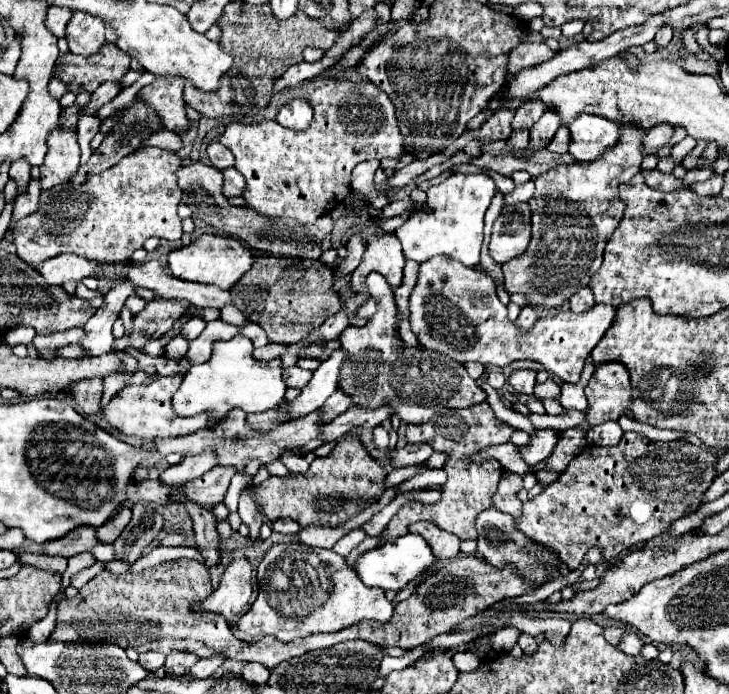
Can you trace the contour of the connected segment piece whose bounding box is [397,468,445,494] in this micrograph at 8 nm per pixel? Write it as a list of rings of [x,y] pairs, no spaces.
[[[425,470],[405,482],[399,484],[397,488],[397,494],[401,492],[411,492],[411,490],[423,490],[423,488],[429,488],[429,486],[437,486],[437,484],[443,484],[445,482],[445,472],[439,470]]]

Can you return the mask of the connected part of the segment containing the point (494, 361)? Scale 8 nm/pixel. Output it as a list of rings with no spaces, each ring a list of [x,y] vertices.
[[[433,256],[419,266],[417,284],[409,296],[409,310],[411,310],[409,314],[411,328],[419,344],[425,344],[425,348],[437,348],[437,352],[445,352],[447,356],[461,364],[481,362],[483,366],[507,366],[515,360],[533,360],[543,364],[545,370],[553,372],[557,378],[573,384],[579,382],[585,358],[591,354],[595,344],[599,344],[599,340],[605,336],[605,332],[611,328],[615,320],[615,308],[607,304],[595,304],[589,312],[583,312],[583,316],[559,308],[555,316],[545,316],[537,320],[527,334],[521,334],[519,328],[507,320],[507,306],[503,306],[501,300],[497,298],[495,282],[485,272],[465,268],[461,262],[447,256]]]

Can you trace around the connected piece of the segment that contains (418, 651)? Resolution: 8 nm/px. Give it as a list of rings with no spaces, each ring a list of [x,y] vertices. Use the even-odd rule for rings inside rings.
[[[423,643],[417,648],[411,650],[408,654],[400,657],[392,657],[385,655],[379,664],[379,675],[381,677],[387,676],[392,671],[400,671],[410,666],[413,662],[420,659],[424,653],[427,653],[434,648],[428,643]]]

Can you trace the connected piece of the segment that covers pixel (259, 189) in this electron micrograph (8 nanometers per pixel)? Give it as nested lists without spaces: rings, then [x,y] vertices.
[[[331,80],[325,86],[317,88],[309,100],[315,116],[311,128],[305,132],[293,132],[283,128],[277,122],[261,124],[229,124],[221,136],[221,144],[235,154],[235,168],[245,176],[245,206],[257,214],[271,218],[293,218],[305,226],[313,224],[319,216],[331,212],[351,194],[351,172],[359,162],[365,160],[383,160],[383,158],[401,158],[405,154],[403,136],[395,118],[395,108],[373,82],[349,82],[349,80]]]

